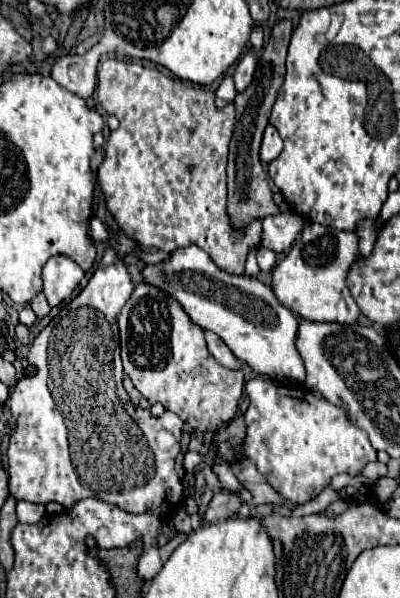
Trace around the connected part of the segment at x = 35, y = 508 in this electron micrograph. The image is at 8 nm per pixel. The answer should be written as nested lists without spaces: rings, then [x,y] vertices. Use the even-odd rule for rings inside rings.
[[[18,501],[16,507],[16,515],[20,523],[38,523],[44,517],[46,509],[44,505],[36,505],[36,503],[28,503],[28,501]]]

